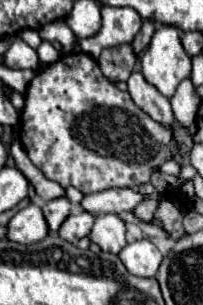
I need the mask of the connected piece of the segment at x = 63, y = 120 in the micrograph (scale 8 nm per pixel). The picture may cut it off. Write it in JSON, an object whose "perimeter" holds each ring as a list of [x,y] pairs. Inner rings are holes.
{"perimeter":[[[85,52],[61,54],[61,58],[43,70],[39,70],[27,86],[25,106],[19,118],[19,140],[29,150],[29,160],[45,174],[45,178],[61,184],[63,188],[75,186],[83,194],[101,192],[107,188],[137,188],[149,182],[151,174],[157,172],[167,160],[179,152],[175,132],[163,128],[163,124],[151,120],[147,112],[133,104],[127,92],[121,92],[109,82],[97,60]]]}

